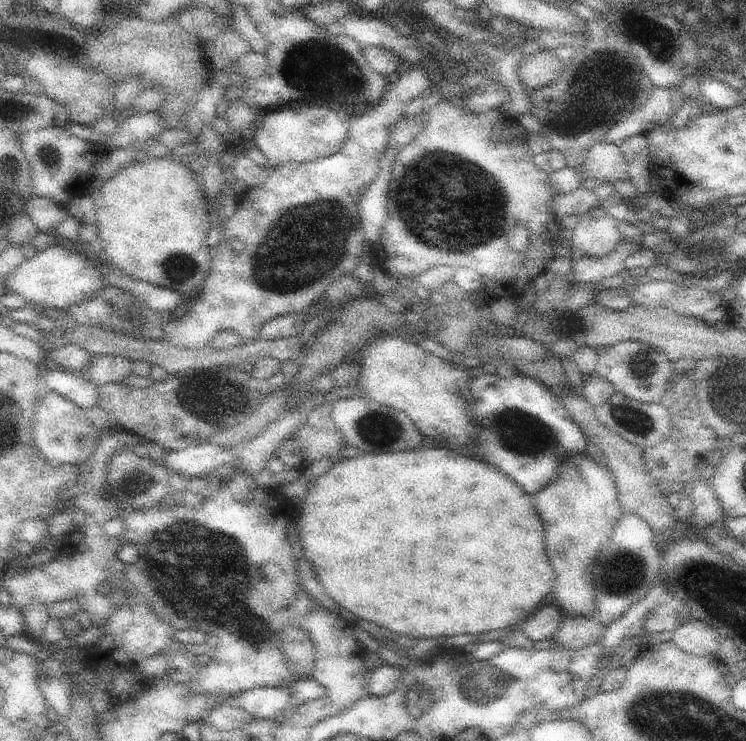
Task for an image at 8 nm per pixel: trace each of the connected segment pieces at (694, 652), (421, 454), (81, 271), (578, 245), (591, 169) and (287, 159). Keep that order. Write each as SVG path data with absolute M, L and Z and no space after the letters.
M689 620L677 630L673 630L675 646L691 656L715 656L721 648L719 634L713 632L711 626L699 622L699 620Z
M421 446L417 450L409 452L391 452L391 454L357 454L349 460L337 460L327 472L315 474L315 480L305 494L305 498L299 502L299 518L297 518L297 550L301 550L301 556L311 562L313 572L319 576L323 590L331 600L335 600L341 608L355 614L361 620L373 622L381 628L387 628L395 632L397 636L409 636L421 642L423 646L429 644L431 638L451 638L457 634L473 634L481 636L491 630L511 630L515 626L521 626L527 622L527 618L545 604L545 596L553 592L555 574L545 558L543 550L543 530L537 512L527 502L527 496L523 494L523 488L505 472L497 470L495 466L487 464L485 460L459 456L447 448L433 448Z
M51 246L47 250L27 252L27 260L5 280L5 286L11 292L21 294L29 304L39 308L55 308L63 310L69 306L81 306L99 296L105 288L109 288L109 280L101 270L101 264L89 260L79 252L71 252L67 248Z
M603 204L597 208L587 210L581 218L577 228L573 228L573 242L571 242L571 260L573 264L579 258L603 258L613 254L623 240L623 234L617 228L619 220L615 220L609 212L603 210Z
M607 142L593 144L587 150L579 170L583 170L585 178L595 178L595 180L601 180L601 182L613 184L613 186L615 186L615 182L629 178L627 160L625 160L623 152L619 150L619 146L607 144Z
M291 102L283 108L265 112L261 128L255 128L255 146L263 152L269 168L279 168L283 164L311 164L329 156L335 156L349 134L349 118L343 110L327 106L321 102Z

